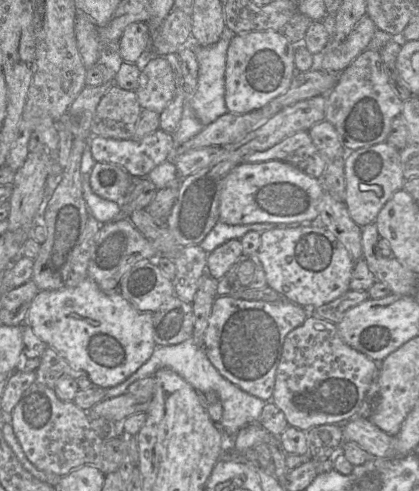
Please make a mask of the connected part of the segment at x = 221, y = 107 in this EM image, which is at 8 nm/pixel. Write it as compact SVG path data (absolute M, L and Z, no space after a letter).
M225 27L220 39L213 45L203 47L193 42L188 44L198 62L198 82L195 91L189 97L189 104L203 126L228 112L225 106L225 69L227 49L234 35L235 33Z

